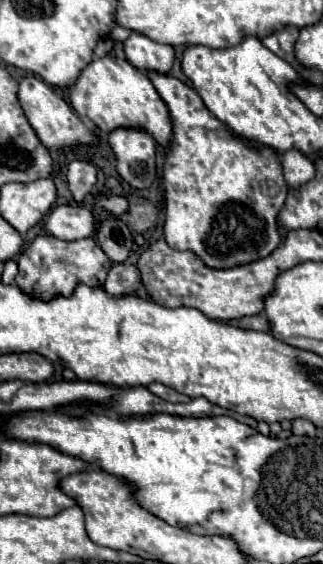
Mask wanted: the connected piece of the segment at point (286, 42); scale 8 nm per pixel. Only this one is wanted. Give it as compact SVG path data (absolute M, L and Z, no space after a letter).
M285 28L285 30L279 30L279 32L263 38L261 42L263 42L273 54L277 54L277 56L283 58L285 62L289 62L295 70L301 72L303 66L297 62L295 54L293 54L293 44L295 44L297 36L299 36L299 30L295 30L295 28Z

